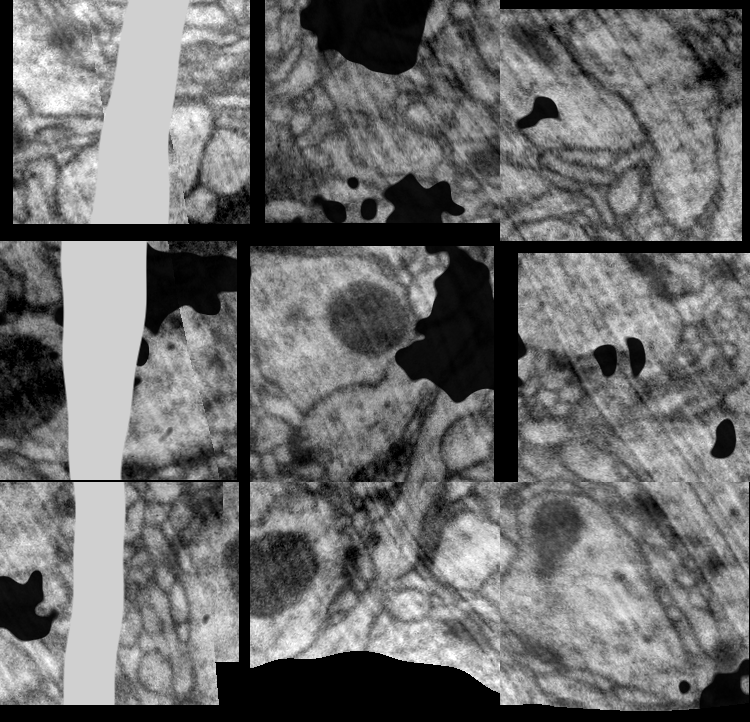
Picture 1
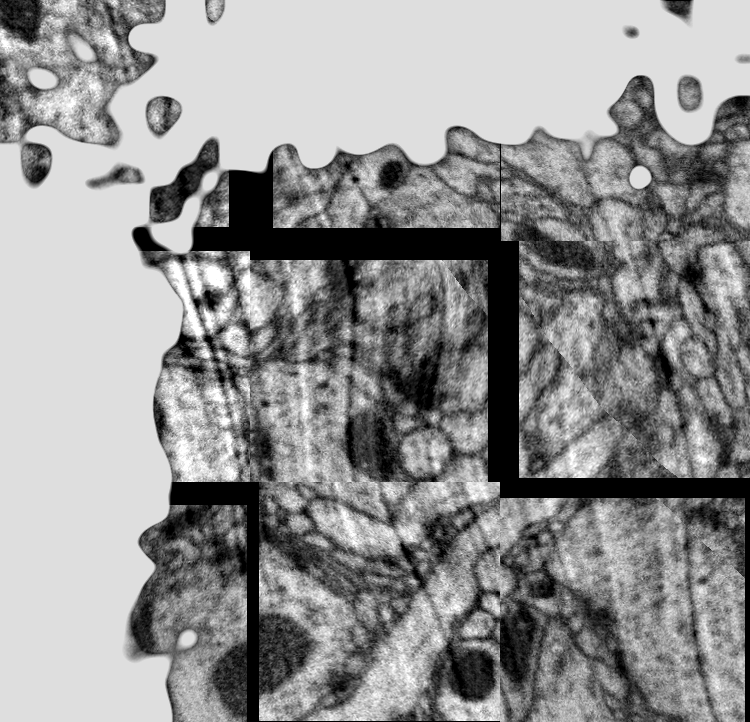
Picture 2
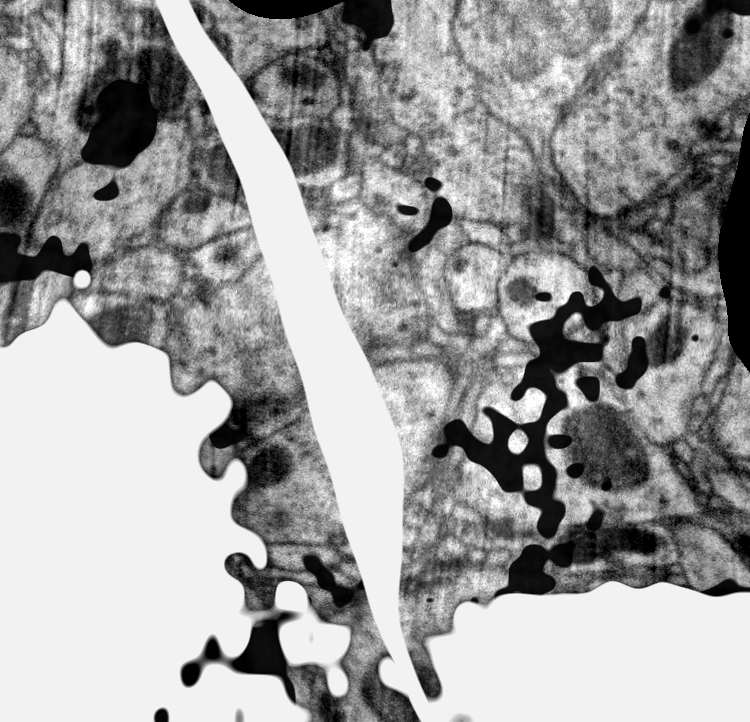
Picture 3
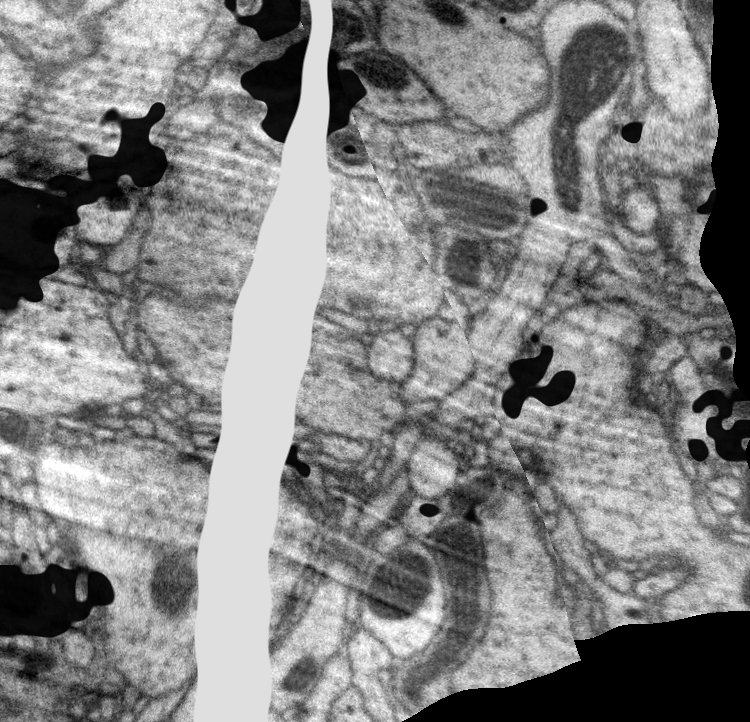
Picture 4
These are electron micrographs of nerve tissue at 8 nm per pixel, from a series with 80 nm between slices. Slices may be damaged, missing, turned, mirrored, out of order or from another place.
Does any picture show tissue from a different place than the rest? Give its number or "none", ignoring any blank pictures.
none

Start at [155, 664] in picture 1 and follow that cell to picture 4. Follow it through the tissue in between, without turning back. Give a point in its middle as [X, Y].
[76, 648]

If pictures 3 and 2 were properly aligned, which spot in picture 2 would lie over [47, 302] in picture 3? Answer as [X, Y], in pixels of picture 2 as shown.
[604, 234]

